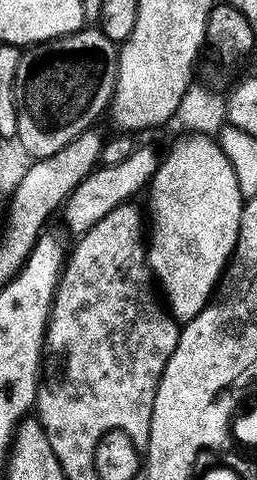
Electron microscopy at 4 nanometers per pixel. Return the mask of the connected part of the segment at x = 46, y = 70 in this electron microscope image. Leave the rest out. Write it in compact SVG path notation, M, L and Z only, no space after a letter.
M85 26L79 32L61 36L59 40L49 40L47 44L37 44L21 51L18 62L16 87L16 140L32 158L56 154L84 131L96 124L100 115L105 115L106 106L112 103L112 93L116 90L117 41L106 38L99 27Z

